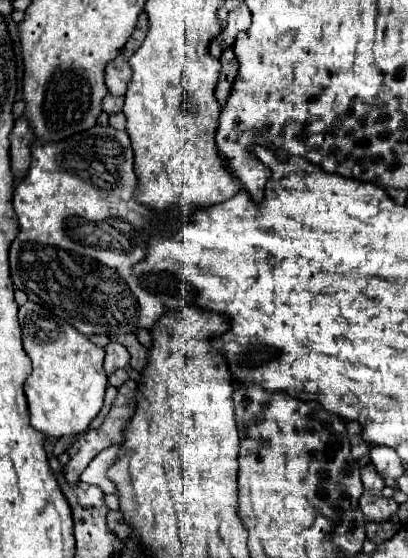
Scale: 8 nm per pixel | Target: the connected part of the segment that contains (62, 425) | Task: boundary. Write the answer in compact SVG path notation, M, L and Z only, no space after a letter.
M25 302L19 306L19 322L23 330L23 348L33 362L33 372L25 382L31 426L45 438L61 438L81 434L103 406L107 374L103 370L103 348L95 346L87 336L73 330L65 320L49 320L49 310L39 304Z

